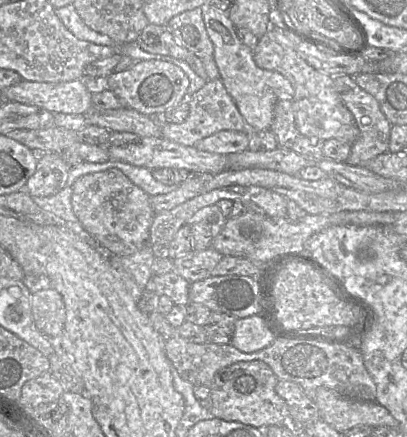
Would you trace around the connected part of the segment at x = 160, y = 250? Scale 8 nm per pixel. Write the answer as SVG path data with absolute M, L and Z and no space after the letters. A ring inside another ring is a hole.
M215 189L200 194L169 211L155 214L149 236L154 257L168 258L168 249L171 242L188 219L205 207L217 205L221 200L240 202L249 212L265 215L263 210L250 200L248 194L239 195L229 189Z

